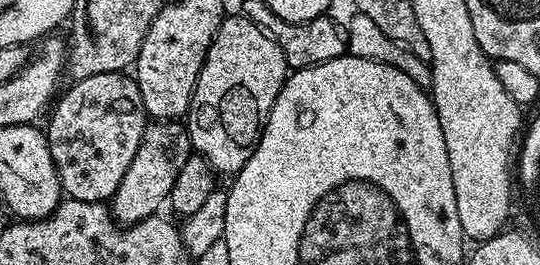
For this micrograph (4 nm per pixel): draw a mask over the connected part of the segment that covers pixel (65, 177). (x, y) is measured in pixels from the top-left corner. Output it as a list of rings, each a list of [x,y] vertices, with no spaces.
[[[103,72],[83,78],[73,83],[68,93],[55,101],[56,109],[52,112],[52,121],[46,127],[48,149],[60,179],[60,187],[73,200],[86,202],[108,202],[115,196],[134,154],[144,137],[146,113],[140,97],[140,88],[135,79],[124,72]]]

